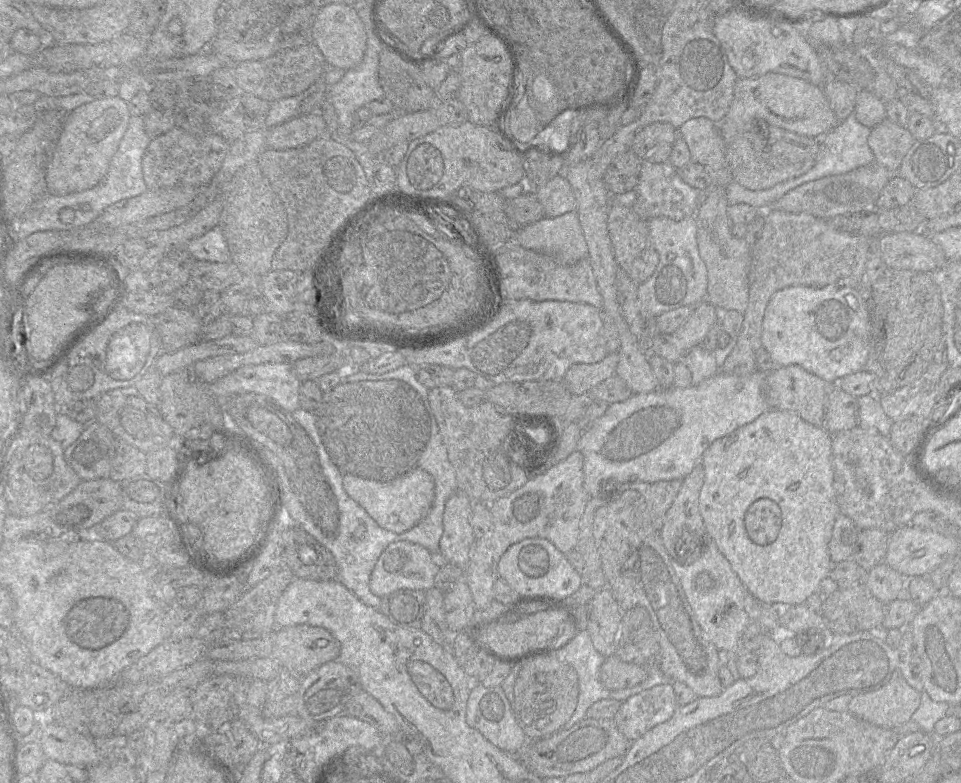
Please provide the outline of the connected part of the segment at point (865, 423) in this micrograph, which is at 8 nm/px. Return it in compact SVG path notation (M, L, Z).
M873 393L858 397L858 426L888 437L893 422L884 412L879 398Z

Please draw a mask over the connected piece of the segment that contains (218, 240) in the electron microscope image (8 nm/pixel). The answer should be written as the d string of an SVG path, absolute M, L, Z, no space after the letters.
M219 225L190 240L186 249L197 261L219 263L231 261L228 245Z

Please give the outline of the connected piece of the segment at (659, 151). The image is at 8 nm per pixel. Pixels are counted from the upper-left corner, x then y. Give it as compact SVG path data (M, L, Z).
M654 122L641 128L634 136L631 150L642 160L667 163L678 130L668 122Z

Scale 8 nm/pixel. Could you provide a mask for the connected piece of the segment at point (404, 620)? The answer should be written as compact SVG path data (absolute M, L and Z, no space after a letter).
M399 589L381 598L379 612L399 627L423 631L425 605L425 591Z

